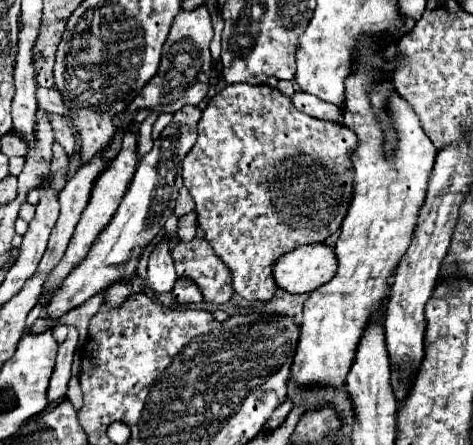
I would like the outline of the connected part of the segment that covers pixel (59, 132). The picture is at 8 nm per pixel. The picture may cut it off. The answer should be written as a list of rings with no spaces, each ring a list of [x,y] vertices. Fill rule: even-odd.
[[[47,112],[47,120],[49,120],[51,128],[53,128],[55,140],[65,148],[67,156],[71,156],[73,150],[75,150],[75,138],[73,138],[73,130],[71,130],[67,118],[65,116],[59,116],[59,114]]]

